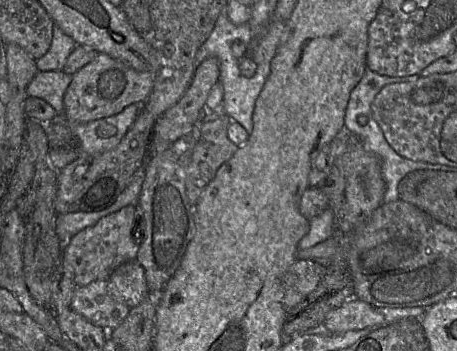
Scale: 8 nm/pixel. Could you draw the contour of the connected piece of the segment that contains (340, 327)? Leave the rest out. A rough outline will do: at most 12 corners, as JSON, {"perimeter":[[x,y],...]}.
{"perimeter":[[351,298],[323,325],[339,334],[387,324],[374,306]]}

